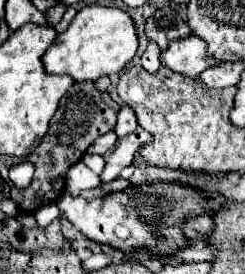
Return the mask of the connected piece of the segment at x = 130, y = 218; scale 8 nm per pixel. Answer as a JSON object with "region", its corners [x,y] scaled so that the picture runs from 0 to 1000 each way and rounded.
{"region":[[[629,668],[522,682],[498,704],[449,704],[400,726],[335,726],[261,704],[229,748],[261,799],[278,799],[343,865],[392,887],[441,887],[498,923],[522,923],[555,901],[596,901],[645,938],[686,938],[727,909],[767,894],[735,821],[767,807],[767,792],[857,777],[873,763],[849,755],[849,712],[833,704],[735,704],[735,675],[718,668]]]}

